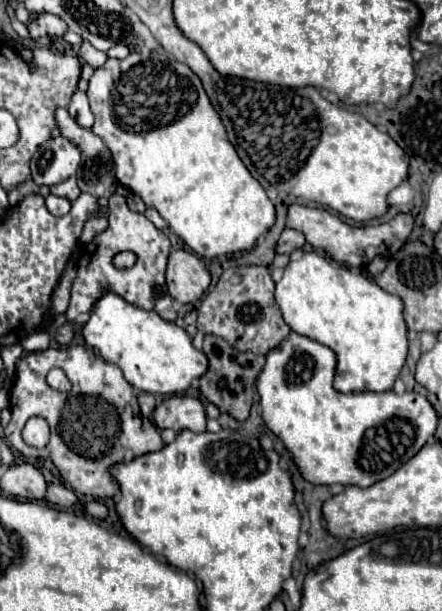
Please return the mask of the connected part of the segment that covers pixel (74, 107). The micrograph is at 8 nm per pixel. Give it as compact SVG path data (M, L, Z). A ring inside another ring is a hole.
M77 90L71 98L71 104L69 104L69 114L83 126L83 128L91 128L93 126L93 112L89 108L89 100L87 100L87 94Z

